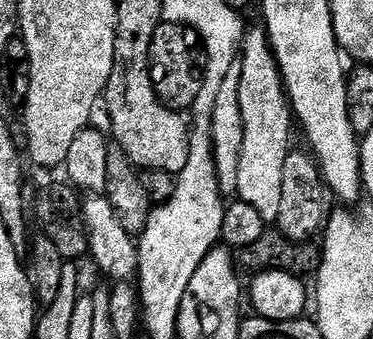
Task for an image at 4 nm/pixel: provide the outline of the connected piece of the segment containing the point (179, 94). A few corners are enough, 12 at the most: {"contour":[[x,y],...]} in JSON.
{"contour":[[160,23],[151,80],[160,101],[194,108],[207,53],[186,23]]}

